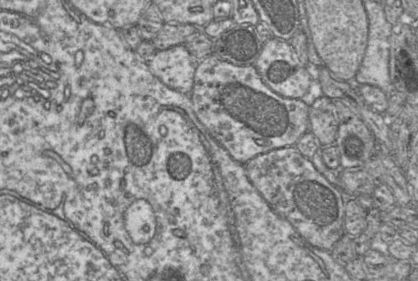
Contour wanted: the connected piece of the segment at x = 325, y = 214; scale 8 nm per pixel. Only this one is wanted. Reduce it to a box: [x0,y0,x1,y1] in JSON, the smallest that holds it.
[246,146,346,251]

